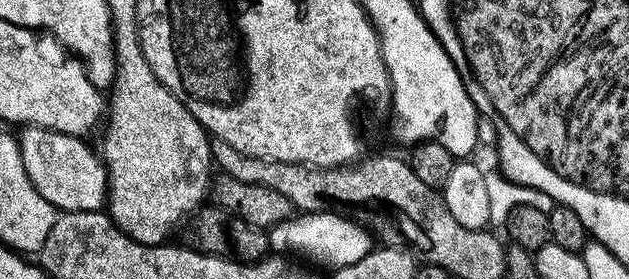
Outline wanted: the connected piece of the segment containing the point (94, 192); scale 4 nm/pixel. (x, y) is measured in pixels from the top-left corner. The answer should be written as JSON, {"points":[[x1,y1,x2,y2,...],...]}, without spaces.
{"points":[[44,127,22,128,23,135,18,136,19,148,25,161,25,173,29,173,29,181,49,201,49,205,55,207,56,212,66,213,89,213,90,211,103,211,108,206,109,196,107,193,107,167,98,154,91,152,91,147,78,135,66,135,50,131]]}

